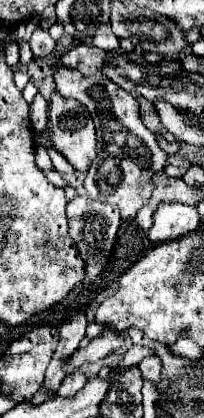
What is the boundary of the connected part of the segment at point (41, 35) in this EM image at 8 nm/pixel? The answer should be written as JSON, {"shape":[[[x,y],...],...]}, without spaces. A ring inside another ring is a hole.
{"shape":[[[41,28],[33,32],[33,36],[29,38],[29,44],[31,44],[31,52],[33,52],[35,58],[51,56],[55,52],[55,46],[57,46],[57,42]]]}

